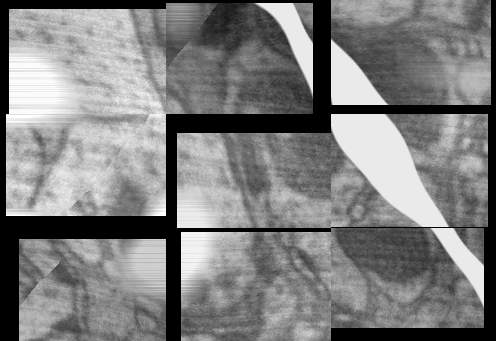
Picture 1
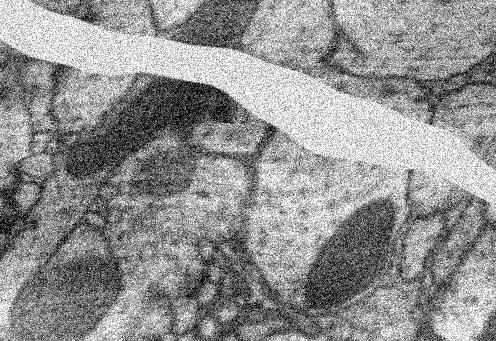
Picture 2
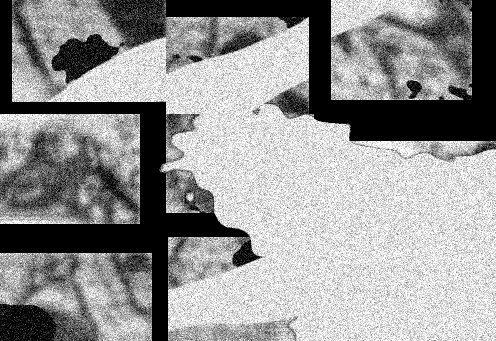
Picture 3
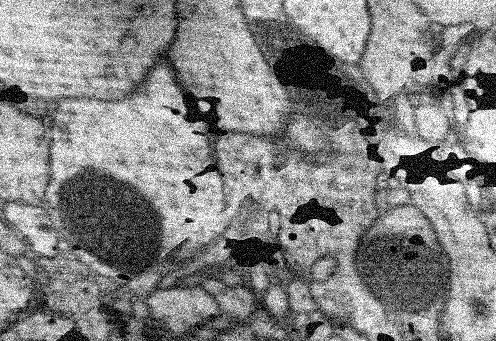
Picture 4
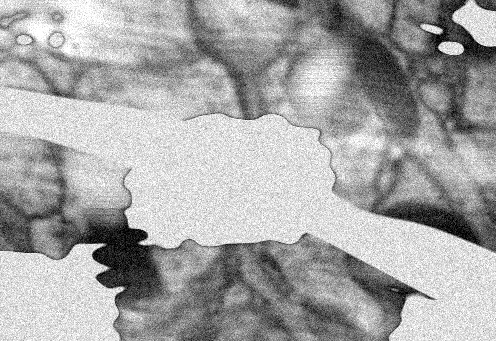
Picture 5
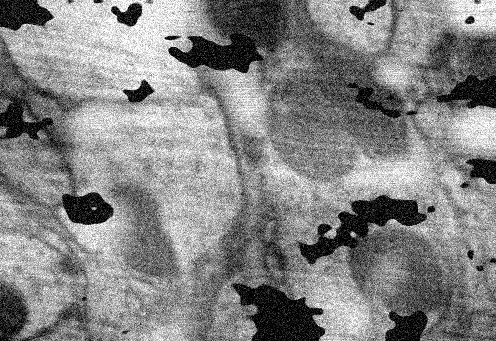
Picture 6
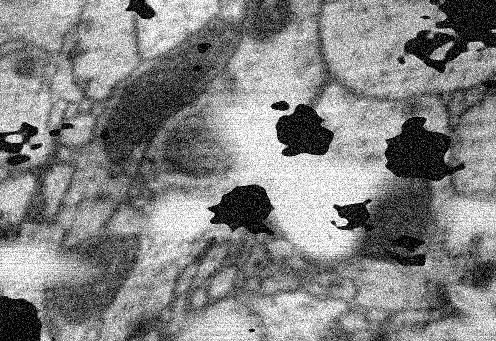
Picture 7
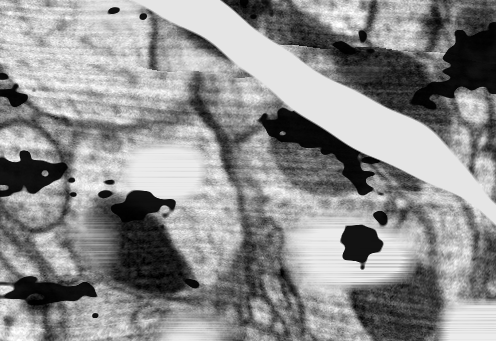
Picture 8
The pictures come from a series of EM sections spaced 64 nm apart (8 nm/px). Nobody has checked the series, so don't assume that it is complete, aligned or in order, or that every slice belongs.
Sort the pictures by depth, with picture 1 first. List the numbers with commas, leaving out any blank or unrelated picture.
1, 6, 5, 8, 7, 2, 4, 3

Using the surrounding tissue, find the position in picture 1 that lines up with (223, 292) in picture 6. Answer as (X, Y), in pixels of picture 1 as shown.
(268, 296)

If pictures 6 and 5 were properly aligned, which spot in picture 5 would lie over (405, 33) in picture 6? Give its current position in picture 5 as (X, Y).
(403, 21)

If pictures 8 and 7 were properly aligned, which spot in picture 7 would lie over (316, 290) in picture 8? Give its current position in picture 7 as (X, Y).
(171, 258)

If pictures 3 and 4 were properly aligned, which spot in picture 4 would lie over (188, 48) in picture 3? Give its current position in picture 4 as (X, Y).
(20, 181)

